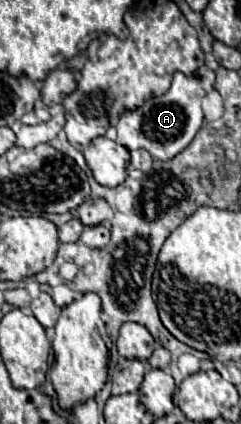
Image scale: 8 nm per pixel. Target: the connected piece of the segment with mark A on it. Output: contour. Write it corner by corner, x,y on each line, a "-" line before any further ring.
208,67
198,69
198,75
200,77
186,77
184,73
176,73
168,93
154,97
142,107
122,115
122,119
116,125
118,129
116,141
124,145
126,149
146,149
154,159
160,159
160,161
170,161
182,149
186,149
190,141
194,139
194,135
198,133
198,129
202,127
204,113
200,103
204,95
212,91
214,77
216,77
214,71
210,71

